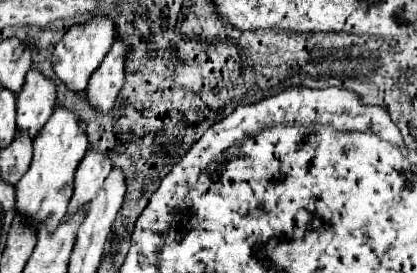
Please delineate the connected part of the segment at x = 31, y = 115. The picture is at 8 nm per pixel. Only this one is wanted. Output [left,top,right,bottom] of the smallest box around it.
[17,67,55,137]

